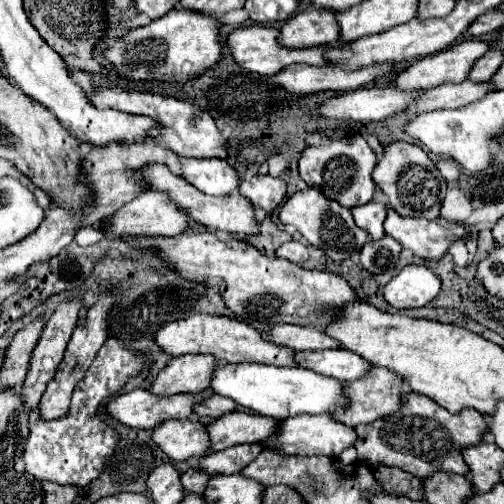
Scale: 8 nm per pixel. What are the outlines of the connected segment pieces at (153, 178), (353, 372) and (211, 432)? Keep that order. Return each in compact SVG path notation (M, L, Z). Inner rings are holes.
M150 165L146 171L140 169L136 175L140 179L146 179L146 183L152 189L168 193L168 197L172 197L172 201L180 203L180 207L186 209L186 213L192 217L192 221L196 221L196 223L200 223L200 225L204 225L208 229L226 231L230 235L258 235L260 233L260 223L256 221L254 207L240 193L238 195L228 195L228 197L208 197L208 195L200 193L194 185L184 181L182 177L172 175L166 165Z
M318 349L318 351L296 351L296 365L302 369L312 369L314 373L334 377L338 381L354 381L362 377L372 365L368 361L360 361L354 353L346 349Z
M232 411L206 425L210 449L222 451L242 443L258 443L264 437L268 437L272 423L276 423L276 419L256 417L244 411Z

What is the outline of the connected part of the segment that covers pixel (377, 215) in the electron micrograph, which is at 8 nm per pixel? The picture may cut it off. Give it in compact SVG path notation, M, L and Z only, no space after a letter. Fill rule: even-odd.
M368 203L352 209L354 221L360 229L368 231L372 239L382 239L384 237L384 219L386 219L388 207L384 203Z

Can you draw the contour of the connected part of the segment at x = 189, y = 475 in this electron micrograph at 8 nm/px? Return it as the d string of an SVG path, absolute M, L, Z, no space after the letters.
M188 469L186 473L182 473L180 475L180 481L182 481L182 489L186 491L186 493L202 493L204 491L204 485L208 483L208 475L206 473L202 473L202 471L198 471L198 469Z

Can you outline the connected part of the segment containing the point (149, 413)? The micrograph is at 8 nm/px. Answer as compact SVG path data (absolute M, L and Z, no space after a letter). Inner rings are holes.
M134 389L130 393L118 395L106 405L106 413L132 429L152 429L168 417L188 419L192 417L192 403L208 397L212 393L204 391L198 395L176 395L176 397L152 397L146 389Z

